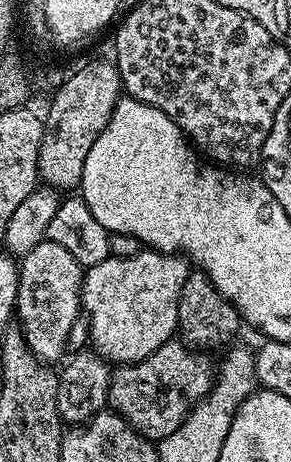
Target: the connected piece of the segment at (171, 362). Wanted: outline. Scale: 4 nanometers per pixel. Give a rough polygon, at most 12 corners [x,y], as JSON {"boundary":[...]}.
{"boundary":[[181,341],[110,372],[109,406],[148,440],[210,392],[209,354]]}

